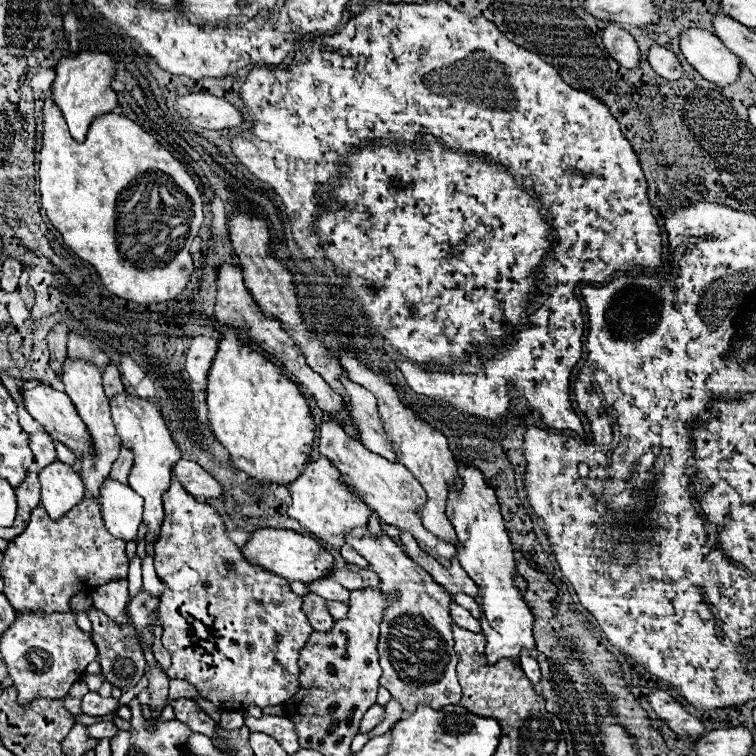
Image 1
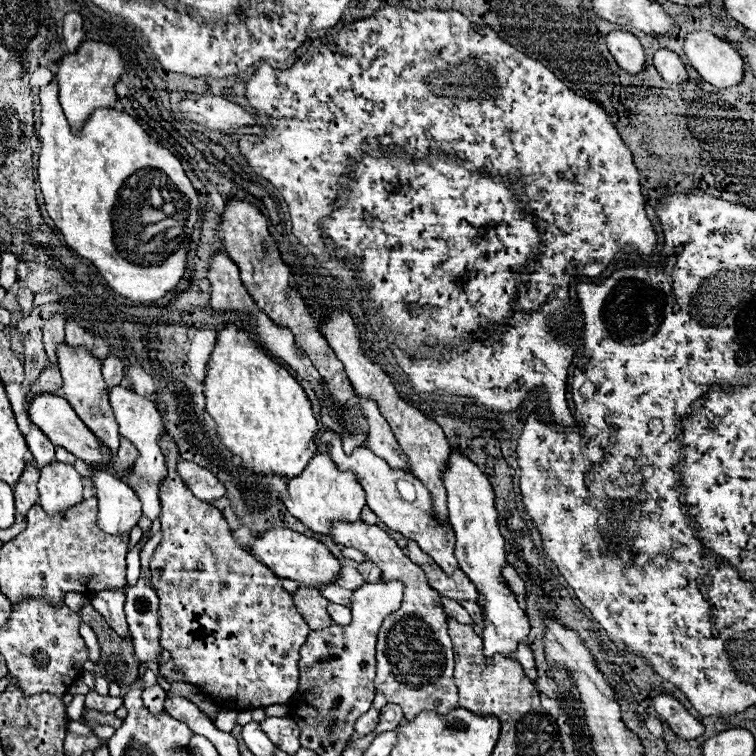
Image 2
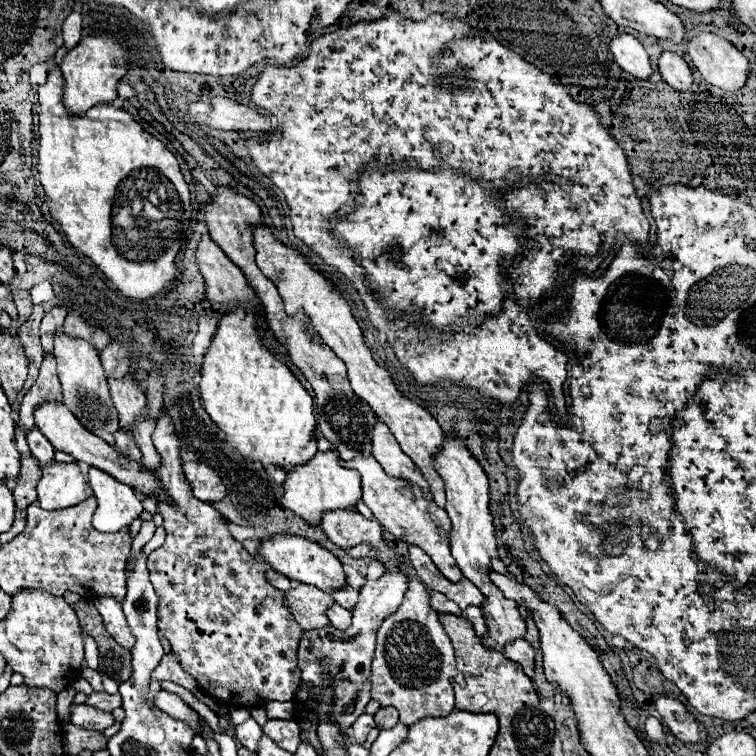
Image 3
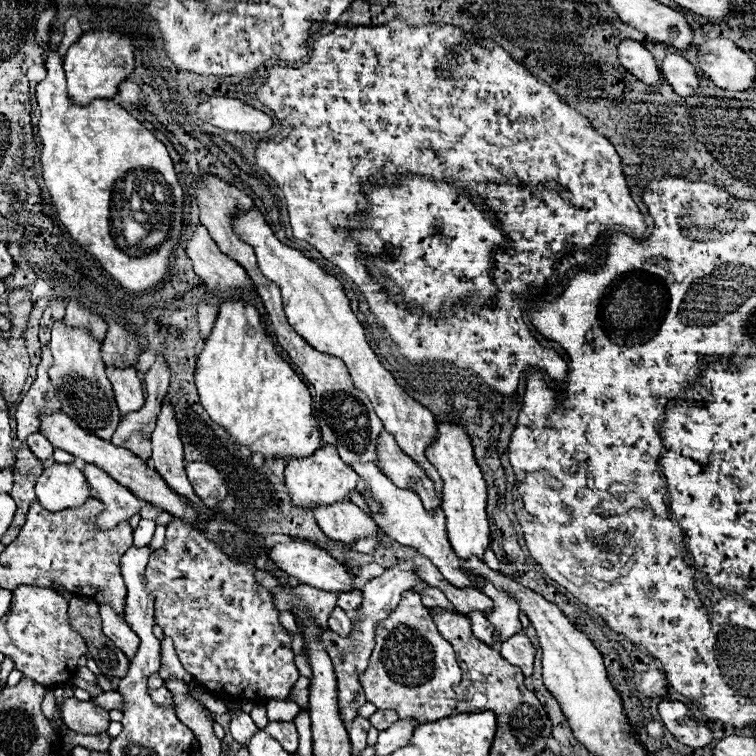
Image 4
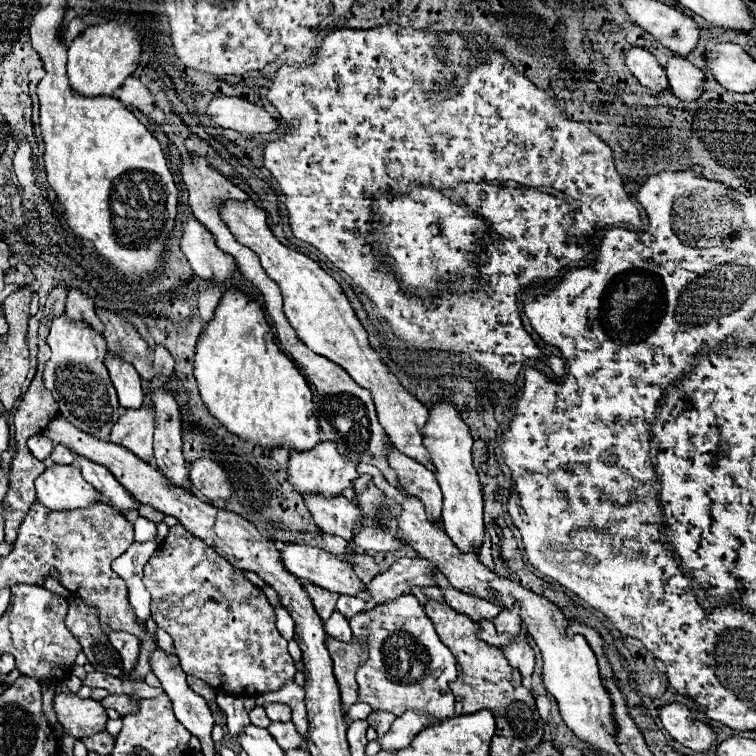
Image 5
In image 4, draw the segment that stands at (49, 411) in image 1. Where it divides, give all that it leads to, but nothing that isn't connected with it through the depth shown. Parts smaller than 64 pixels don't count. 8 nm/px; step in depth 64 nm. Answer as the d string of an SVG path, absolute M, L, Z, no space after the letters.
M56 410L52 414L40 416L40 432L52 442L54 448L66 450L68 454L74 454L76 458L82 458L86 464L94 464L94 466L106 470L116 482L120 482L126 488L130 488L138 498L148 500L150 504L166 510L166 512L170 512L170 514L174 514L178 518L184 518L186 522L192 522L192 524L198 522L196 510L192 510L192 506L188 506L184 500L180 500L180 496L174 494L162 482L162 478L160 478L160 474L156 470L150 470L150 466L146 462L142 462L140 458L136 458L130 450L124 450L120 446L112 446L110 442L104 442L102 438L96 438L96 436L88 434L86 430L76 426L76 422L68 414L64 414L62 410Z

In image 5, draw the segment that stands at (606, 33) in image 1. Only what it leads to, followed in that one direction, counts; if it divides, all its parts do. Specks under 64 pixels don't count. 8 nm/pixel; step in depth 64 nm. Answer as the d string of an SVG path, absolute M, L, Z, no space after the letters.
M632 46L624 52L624 62L642 86L658 90L658 92L668 88L668 78L664 74L664 68L648 50Z

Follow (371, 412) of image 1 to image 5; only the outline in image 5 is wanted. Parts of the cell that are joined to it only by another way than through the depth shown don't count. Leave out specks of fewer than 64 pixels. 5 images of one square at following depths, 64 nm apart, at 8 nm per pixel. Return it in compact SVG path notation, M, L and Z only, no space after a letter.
M388 442L388 446L390 446L390 450L388 450L386 458L388 458L390 468L398 476L398 484L404 488L404 492L416 494L416 498L422 500L428 518L438 520L440 510L442 510L442 492L440 492L440 486L438 486L434 474L430 470L426 470L424 466L420 466L416 460L412 460L406 454L402 454L400 450L396 450L396 446L392 442Z

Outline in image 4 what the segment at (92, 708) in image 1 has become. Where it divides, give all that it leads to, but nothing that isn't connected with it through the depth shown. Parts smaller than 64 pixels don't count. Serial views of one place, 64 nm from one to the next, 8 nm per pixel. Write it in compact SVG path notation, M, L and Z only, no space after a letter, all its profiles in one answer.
M102 692L94 698L90 698L90 702L94 702L96 706L104 708L104 710L122 710L122 696L118 692Z

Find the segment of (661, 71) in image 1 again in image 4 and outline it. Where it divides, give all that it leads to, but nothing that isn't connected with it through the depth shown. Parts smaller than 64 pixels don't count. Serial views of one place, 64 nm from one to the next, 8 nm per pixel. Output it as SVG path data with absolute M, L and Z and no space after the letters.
M668 54L662 64L660 70L666 78L666 82L674 88L676 94L680 96L690 96L696 94L698 90L698 76L694 66L680 54Z

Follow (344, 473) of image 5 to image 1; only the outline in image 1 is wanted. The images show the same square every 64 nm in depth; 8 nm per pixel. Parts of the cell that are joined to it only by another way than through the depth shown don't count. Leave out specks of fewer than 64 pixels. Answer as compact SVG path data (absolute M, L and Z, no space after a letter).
M318 458L310 462L306 470L290 484L292 490L292 506L288 508L290 518L298 520L304 530L316 536L320 542L330 544L334 550L340 550L346 544L344 534L352 528L366 528L372 510L364 506L364 502L354 500L348 486L340 484L338 470L326 458Z

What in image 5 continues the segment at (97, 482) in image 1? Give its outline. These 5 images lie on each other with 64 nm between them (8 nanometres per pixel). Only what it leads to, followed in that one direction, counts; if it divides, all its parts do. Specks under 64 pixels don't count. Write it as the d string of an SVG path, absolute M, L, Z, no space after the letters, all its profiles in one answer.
M56 316L52 318L48 346L52 348L52 358L44 370L44 386L52 390L62 416L92 436L108 436L120 418L120 408L104 366L104 336L96 334L96 330L88 328L84 322L70 322L66 316Z

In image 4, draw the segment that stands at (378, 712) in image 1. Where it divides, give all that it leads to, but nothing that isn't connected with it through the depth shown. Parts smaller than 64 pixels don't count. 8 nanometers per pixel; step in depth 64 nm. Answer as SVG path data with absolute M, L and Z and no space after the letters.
M358 716L352 722L352 726L350 726L350 742L352 742L354 752L360 752L362 748L366 748L366 734L368 734L370 728L372 728L372 724L370 724L368 718Z

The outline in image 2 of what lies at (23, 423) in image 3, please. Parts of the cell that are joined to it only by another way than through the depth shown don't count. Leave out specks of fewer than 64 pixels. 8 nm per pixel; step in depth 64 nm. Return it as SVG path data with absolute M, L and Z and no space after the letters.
M48 364L48 366L44 368L44 372L40 374L40 378L36 380L36 384L32 386L32 390L28 392L28 402L30 402L32 394L38 394L40 390L48 390L48 392L58 392L58 394L60 394L60 386L62 386L62 378L60 378L58 366Z

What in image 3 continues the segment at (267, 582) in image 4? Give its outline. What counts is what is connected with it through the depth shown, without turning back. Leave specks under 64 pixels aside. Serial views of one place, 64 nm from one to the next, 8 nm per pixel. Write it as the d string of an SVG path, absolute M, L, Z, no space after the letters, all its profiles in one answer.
M268 569L266 571L266 579L275 588L278 588L282 591L287 591L293 587L292 582L288 578L280 574L276 574L276 572L274 572L272 569Z

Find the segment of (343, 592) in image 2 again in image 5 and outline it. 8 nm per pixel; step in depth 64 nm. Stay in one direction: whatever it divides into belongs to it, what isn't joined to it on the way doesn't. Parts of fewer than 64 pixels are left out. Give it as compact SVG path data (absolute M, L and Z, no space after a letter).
M340 594L338 604L336 604L336 610L340 610L346 618L352 618L352 616L364 612L364 608L366 608L366 600L362 600L358 596L346 596L346 594Z

